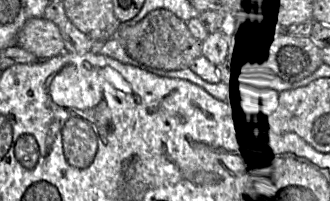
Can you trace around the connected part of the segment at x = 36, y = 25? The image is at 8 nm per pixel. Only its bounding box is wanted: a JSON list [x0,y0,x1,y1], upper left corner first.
[16,18,64,60]

